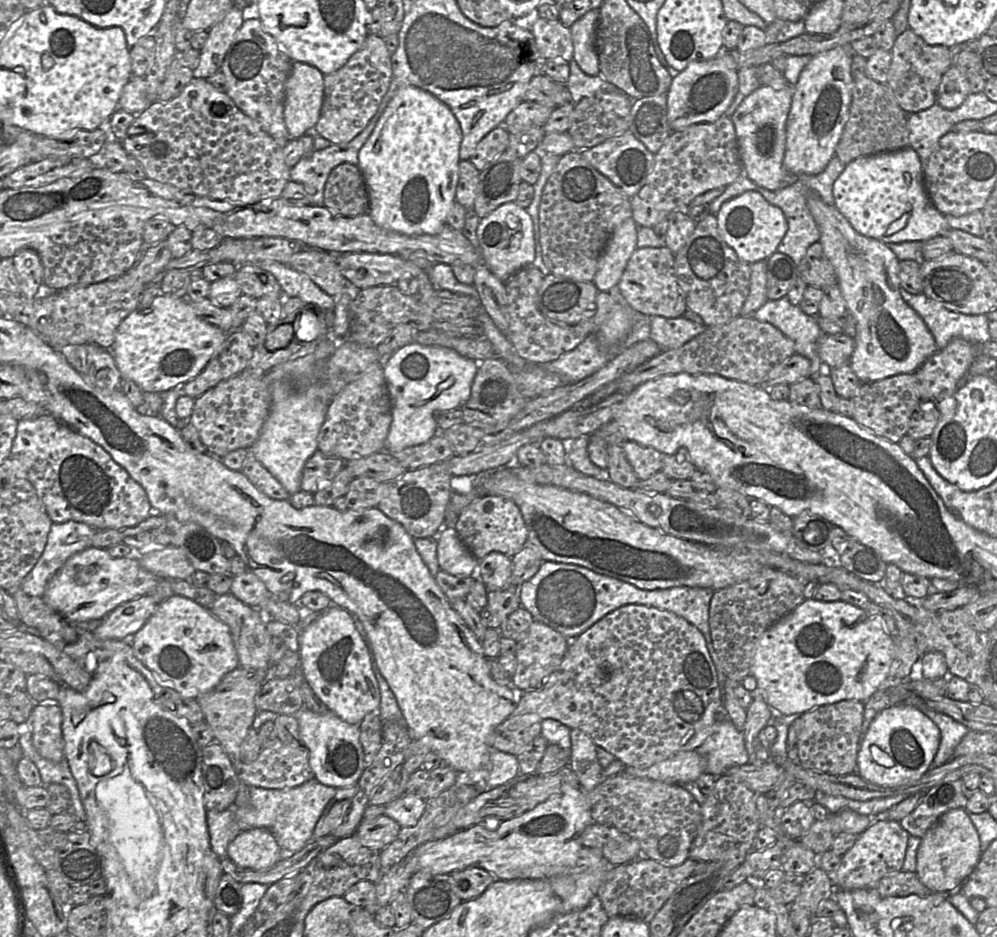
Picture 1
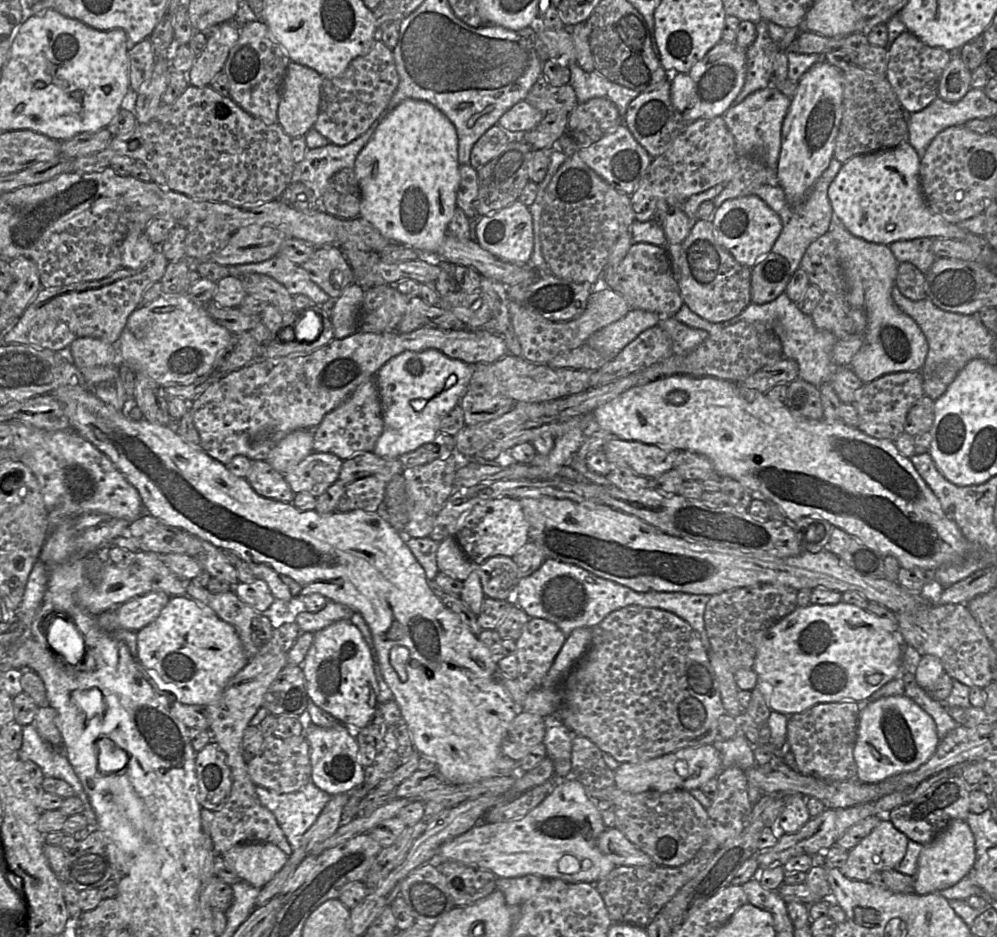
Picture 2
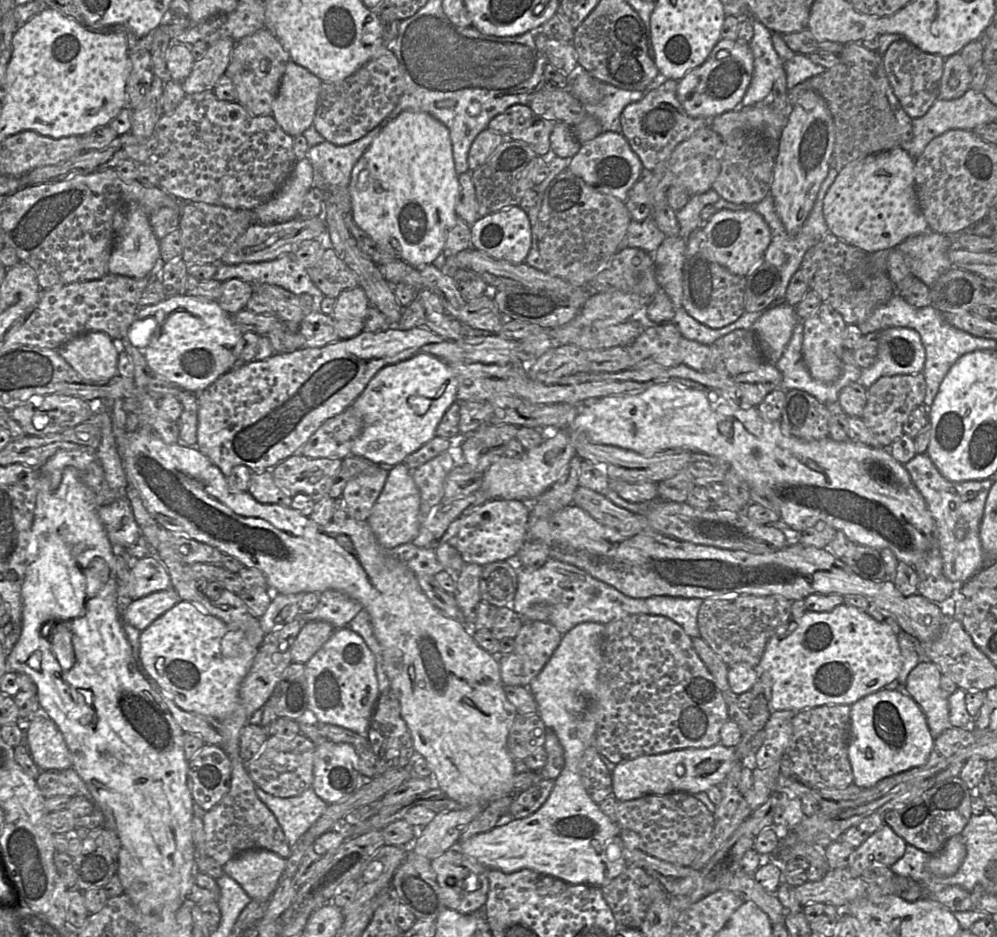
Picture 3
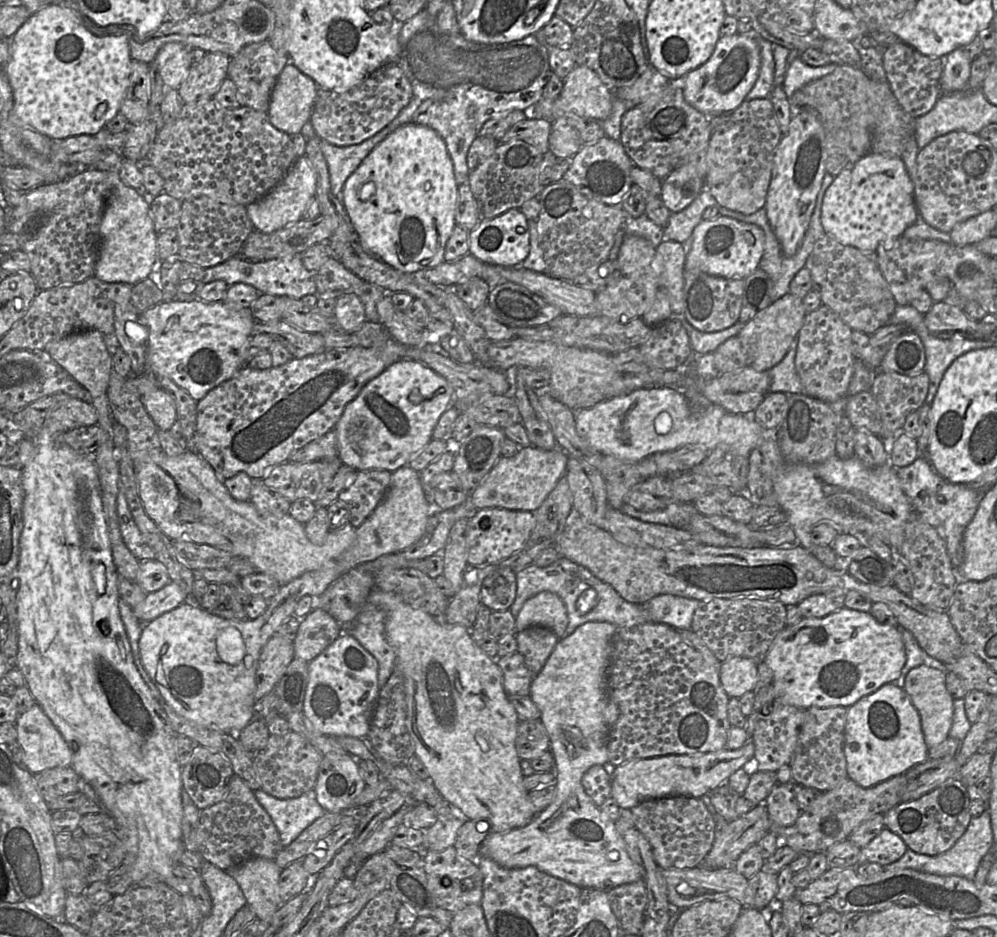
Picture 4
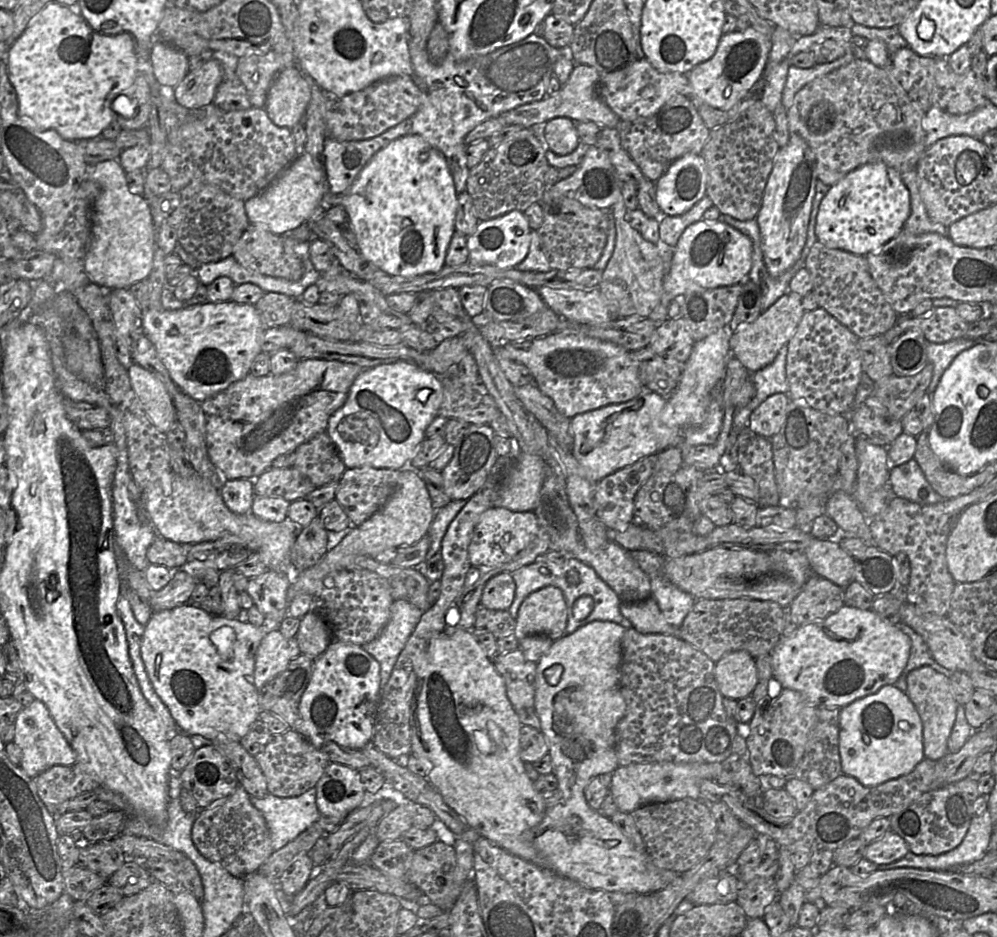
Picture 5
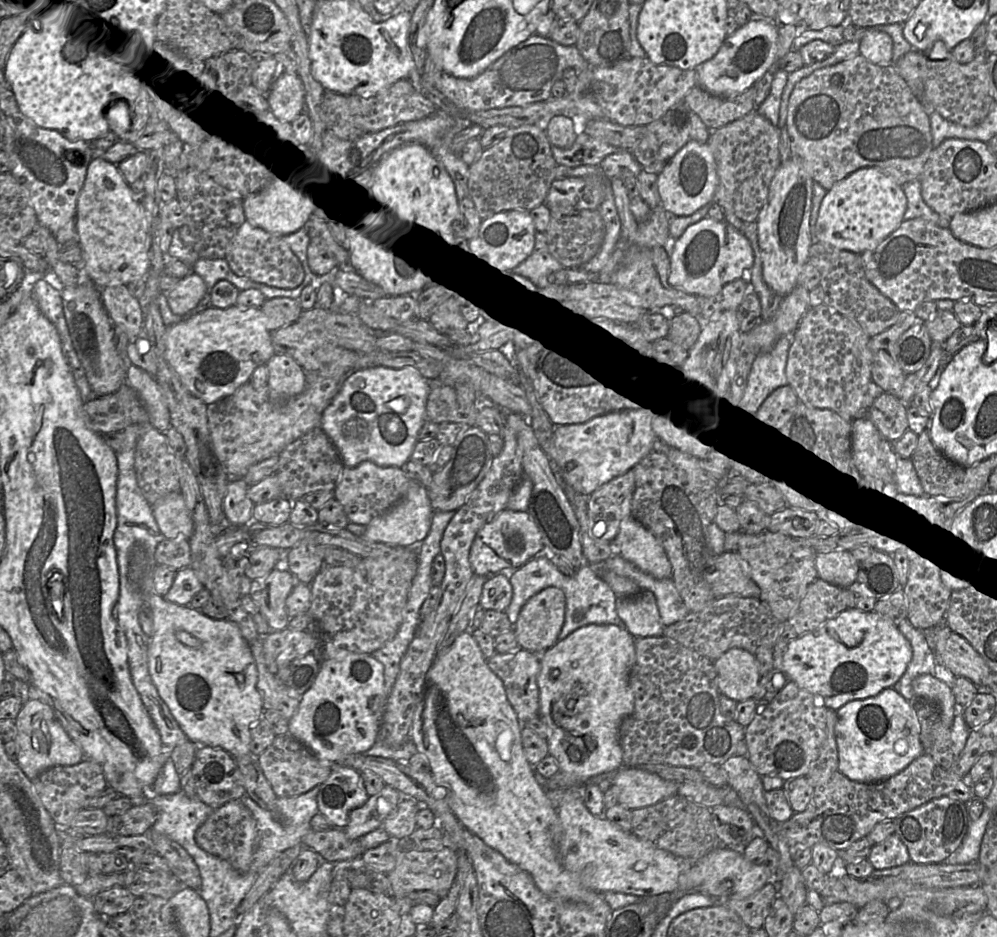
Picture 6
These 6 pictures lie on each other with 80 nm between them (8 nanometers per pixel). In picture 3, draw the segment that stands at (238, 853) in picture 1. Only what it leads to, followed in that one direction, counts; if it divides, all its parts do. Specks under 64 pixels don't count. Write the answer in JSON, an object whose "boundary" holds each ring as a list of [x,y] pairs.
{"boundary":[[[254,849],[230,859],[223,870],[251,899],[269,901],[283,877],[285,866],[286,859],[278,854]]]}

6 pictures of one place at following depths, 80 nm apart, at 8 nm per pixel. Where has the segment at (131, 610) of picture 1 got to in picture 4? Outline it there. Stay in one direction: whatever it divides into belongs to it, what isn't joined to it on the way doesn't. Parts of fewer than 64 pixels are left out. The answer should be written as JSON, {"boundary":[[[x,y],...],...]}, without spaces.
{"boundary":[[[170,580],[161,589],[146,594],[144,600],[133,607],[132,611],[141,623],[146,624],[187,600],[188,596],[180,585]]]}

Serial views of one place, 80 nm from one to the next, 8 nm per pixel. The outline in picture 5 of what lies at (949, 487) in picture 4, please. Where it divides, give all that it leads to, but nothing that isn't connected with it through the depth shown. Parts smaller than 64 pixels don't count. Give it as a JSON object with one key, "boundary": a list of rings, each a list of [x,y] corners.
{"boundary":[[[915,459],[889,470],[888,486],[894,497],[929,505],[945,500],[934,491]]]}

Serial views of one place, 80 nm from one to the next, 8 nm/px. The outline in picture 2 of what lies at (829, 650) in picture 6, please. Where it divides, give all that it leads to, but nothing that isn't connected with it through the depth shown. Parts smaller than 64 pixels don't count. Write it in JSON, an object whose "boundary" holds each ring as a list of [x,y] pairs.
{"boundary":[[[840,602],[835,605],[798,607],[773,625],[761,639],[754,664],[760,681],[770,684],[768,705],[788,717],[818,704],[853,701],[860,703],[902,674],[902,641],[869,611]]]}

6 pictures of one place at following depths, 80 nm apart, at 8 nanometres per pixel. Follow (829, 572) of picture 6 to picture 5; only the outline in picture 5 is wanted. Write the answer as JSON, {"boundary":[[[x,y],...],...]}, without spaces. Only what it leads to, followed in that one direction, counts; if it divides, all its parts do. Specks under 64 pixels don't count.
{"boundary":[[[812,539],[804,550],[812,571],[846,588],[853,581],[854,558],[846,553],[836,540]]]}

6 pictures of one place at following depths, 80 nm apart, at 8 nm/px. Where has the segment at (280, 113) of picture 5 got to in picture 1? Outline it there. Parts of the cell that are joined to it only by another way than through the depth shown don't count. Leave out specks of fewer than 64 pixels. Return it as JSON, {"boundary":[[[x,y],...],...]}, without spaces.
{"boundary":[[[294,61],[286,80],[284,121],[290,138],[314,133],[324,98],[324,74],[316,67]]]}

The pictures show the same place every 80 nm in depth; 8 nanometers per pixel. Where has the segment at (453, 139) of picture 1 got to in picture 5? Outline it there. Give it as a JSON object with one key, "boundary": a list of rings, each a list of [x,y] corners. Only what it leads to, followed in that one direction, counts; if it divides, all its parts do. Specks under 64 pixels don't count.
{"boundary":[[[405,135],[380,149],[340,196],[356,235],[358,252],[390,276],[435,273],[445,265],[457,211],[453,177],[442,152],[419,135]]]}

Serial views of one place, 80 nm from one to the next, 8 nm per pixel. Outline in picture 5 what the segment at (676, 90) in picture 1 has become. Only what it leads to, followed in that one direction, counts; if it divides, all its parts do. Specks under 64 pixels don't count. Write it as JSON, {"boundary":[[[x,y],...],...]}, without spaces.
{"boundary":[[[750,26],[744,31],[723,34],[715,54],[695,66],[688,74],[688,93],[721,110],[731,109],[738,102],[756,93],[772,48],[770,36]]]}

